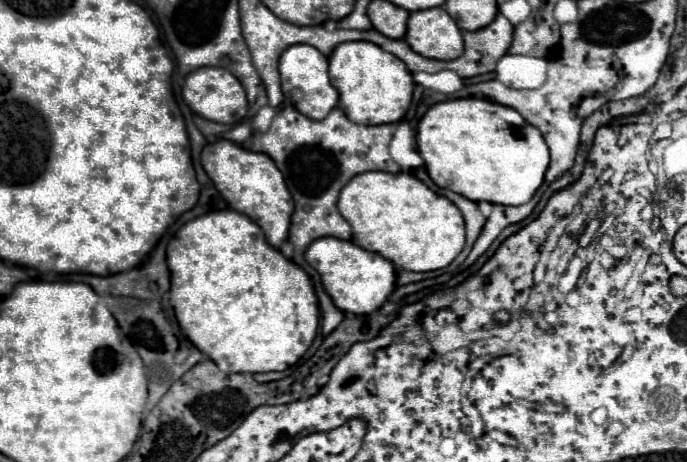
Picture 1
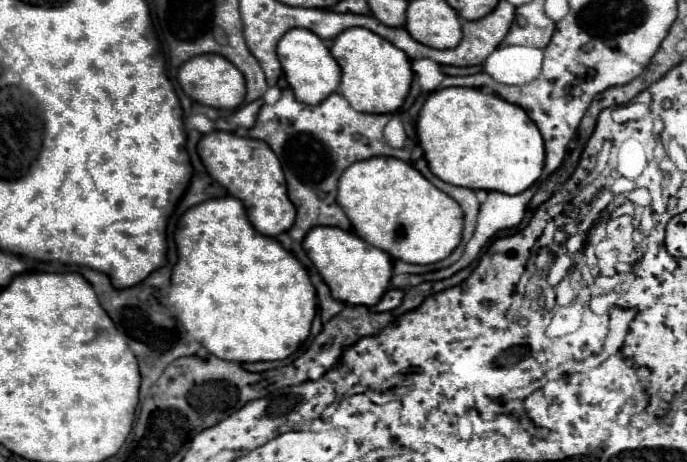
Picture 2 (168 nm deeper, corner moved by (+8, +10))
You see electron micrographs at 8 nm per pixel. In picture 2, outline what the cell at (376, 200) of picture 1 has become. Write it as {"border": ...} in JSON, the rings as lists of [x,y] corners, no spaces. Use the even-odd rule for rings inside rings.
{"border":[[[368,158],[354,162],[338,180],[336,202],[350,218],[354,232],[364,242],[410,264],[444,260],[462,238],[462,210],[436,190],[412,164],[398,158]]]}

